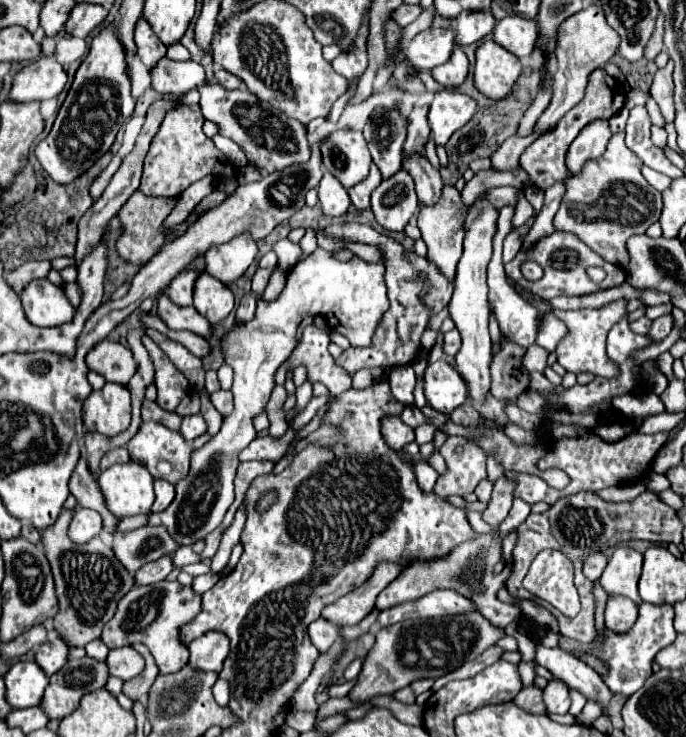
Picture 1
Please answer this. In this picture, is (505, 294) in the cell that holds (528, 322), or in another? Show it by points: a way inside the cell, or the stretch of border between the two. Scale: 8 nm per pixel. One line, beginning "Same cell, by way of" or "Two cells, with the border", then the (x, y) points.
Same cell, by way of (515, 309)

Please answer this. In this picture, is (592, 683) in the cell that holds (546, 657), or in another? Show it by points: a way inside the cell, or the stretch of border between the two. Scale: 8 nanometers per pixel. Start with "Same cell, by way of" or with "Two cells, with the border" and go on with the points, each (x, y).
Same cell, by way of (584, 685)

